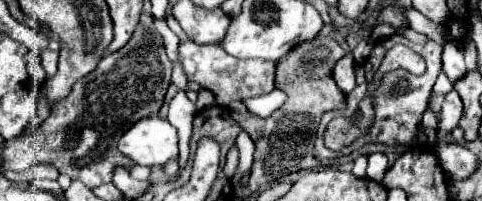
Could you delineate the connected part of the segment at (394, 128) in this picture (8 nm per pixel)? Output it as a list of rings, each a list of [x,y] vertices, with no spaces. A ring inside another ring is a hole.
[[[395,34],[395,36],[383,40],[383,42],[379,42],[379,44],[375,46],[375,50],[371,52],[371,56],[369,56],[367,62],[363,64],[363,66],[365,66],[365,74],[367,74],[367,82],[361,84],[361,86],[357,86],[357,88],[347,96],[347,110],[343,110],[343,112],[355,112],[355,110],[357,110],[359,100],[365,96],[367,84],[371,82],[375,70],[379,68],[385,52],[387,52],[391,46],[395,46],[395,44],[407,44],[407,46],[413,48],[417,54],[421,54],[421,56],[425,58],[425,62],[427,62],[427,70],[425,70],[423,76],[411,76],[411,74],[407,74],[407,72],[403,72],[403,70],[385,74],[383,84],[381,84],[381,88],[379,88],[379,94],[377,94],[375,100],[373,100],[373,106],[375,106],[375,124],[369,128],[369,136],[364,142],[366,144],[370,142],[376,143],[376,138],[379,138],[381,144],[409,144],[409,142],[417,136],[417,130],[419,130],[419,124],[421,124],[421,116],[423,116],[423,112],[427,110],[427,104],[429,104],[431,88],[433,88],[433,84],[435,84],[435,80],[437,80],[437,76],[439,76],[439,70],[441,70],[441,46],[439,46],[437,42],[427,40],[425,44],[415,44],[415,42],[407,40],[407,38],[403,38],[401,34]],[[401,82],[407,84],[407,90],[405,90],[405,92],[399,90],[399,84],[401,84]]]

